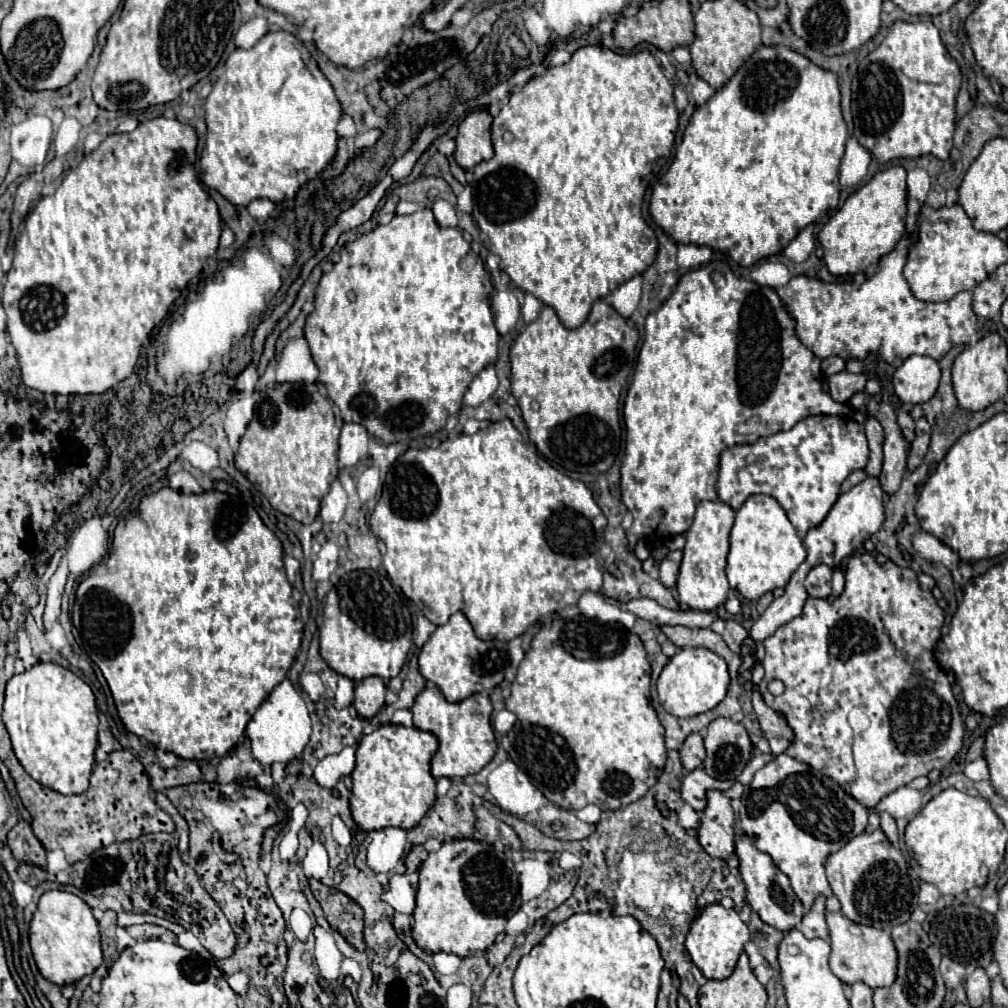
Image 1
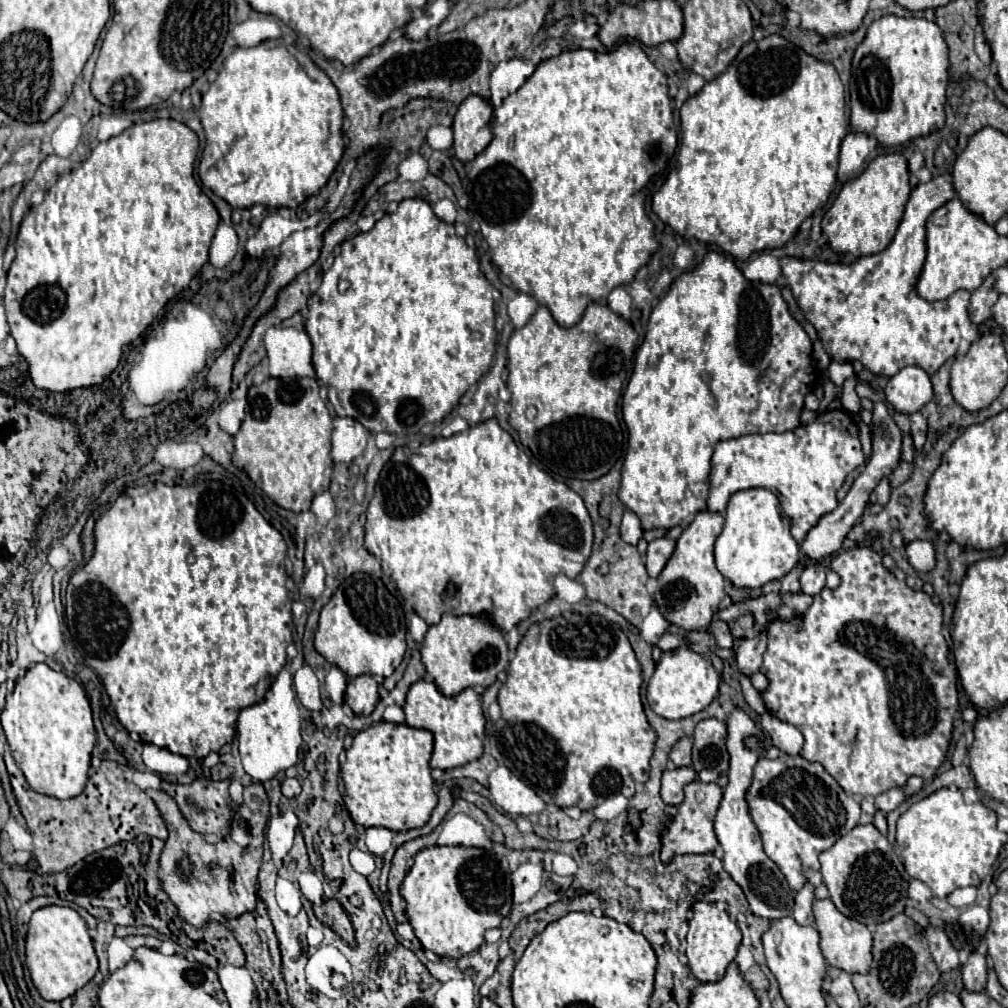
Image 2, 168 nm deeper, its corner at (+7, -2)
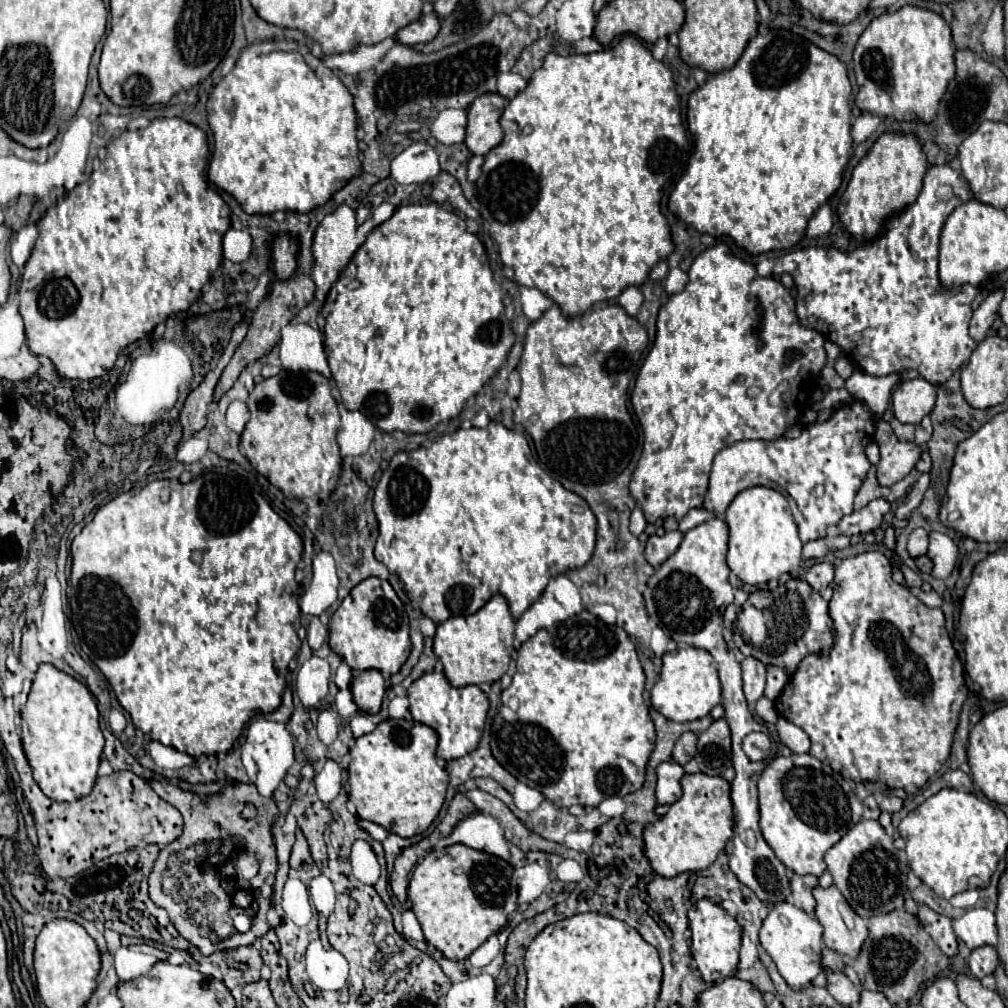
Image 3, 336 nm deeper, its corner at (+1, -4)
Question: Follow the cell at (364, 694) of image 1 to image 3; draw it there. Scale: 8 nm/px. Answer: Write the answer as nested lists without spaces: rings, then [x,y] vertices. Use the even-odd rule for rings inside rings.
[[[378,670],[354,672],[352,678],[352,696],[360,712],[378,714],[384,698],[384,678]]]

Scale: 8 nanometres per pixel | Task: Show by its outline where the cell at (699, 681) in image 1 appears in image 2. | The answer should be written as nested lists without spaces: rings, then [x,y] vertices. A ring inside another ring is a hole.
[[[682,646],[670,652],[662,652],[660,662],[656,664],[656,672],[648,682],[646,700],[658,716],[668,720],[680,720],[704,710],[714,700],[718,692],[718,682],[720,674],[714,670],[712,662]]]

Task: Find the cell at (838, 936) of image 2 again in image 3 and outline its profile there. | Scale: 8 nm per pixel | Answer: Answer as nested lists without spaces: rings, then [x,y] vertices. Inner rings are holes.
[[[836,886],[814,888],[816,918],[824,926],[824,944],[844,958],[856,960],[868,938],[866,920],[862,920],[846,902]]]

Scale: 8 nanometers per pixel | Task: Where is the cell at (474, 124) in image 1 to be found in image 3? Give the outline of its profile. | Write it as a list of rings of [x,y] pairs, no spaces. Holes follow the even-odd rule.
[[[482,94],[468,108],[468,126],[464,144],[472,154],[486,156],[502,142],[500,116],[506,100],[498,94]]]

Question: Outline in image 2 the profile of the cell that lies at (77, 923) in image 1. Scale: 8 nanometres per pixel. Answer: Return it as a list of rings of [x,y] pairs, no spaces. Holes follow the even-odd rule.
[[[46,906],[32,914],[26,936],[26,966],[30,970],[30,978],[36,990],[44,1000],[50,1002],[62,1002],[64,998],[72,998],[84,984],[88,984],[94,978],[94,974],[98,972],[98,958],[92,946],[92,938],[88,934],[88,926],[76,910],[64,906]]]

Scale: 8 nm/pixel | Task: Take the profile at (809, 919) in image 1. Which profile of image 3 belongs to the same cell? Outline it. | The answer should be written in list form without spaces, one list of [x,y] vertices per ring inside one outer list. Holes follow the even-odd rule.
[[[794,876],[792,878],[792,904],[800,906],[800,910],[814,914],[816,900],[812,890],[818,886],[816,876]]]

